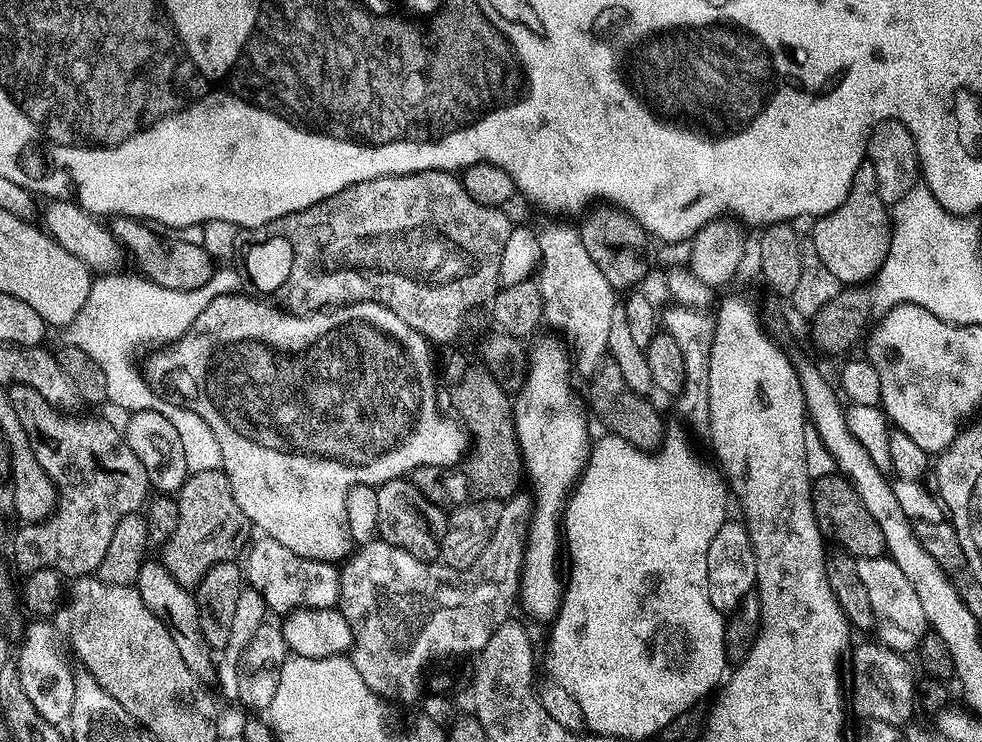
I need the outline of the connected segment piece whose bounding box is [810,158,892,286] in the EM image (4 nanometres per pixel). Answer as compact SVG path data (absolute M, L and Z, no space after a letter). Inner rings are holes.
M865 158L858 166L842 206L838 206L825 216L815 217L813 224L816 225L812 228L810 247L818 254L818 258L822 258L822 266L826 266L826 270L830 270L830 274L834 274L834 278L838 278L841 285L860 286L865 283L863 280L871 281L879 273L890 250L892 222L889 205L884 204L878 194L878 178L874 174L874 166L868 159Z

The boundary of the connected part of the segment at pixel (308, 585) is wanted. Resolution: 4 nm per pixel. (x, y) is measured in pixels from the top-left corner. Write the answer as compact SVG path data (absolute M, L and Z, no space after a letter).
M260 538L254 544L246 552L246 578L252 588L263 593L267 607L273 613L276 611L286 614L299 606L313 610L331 608L339 601L340 568L335 563L302 558L294 554L294 550L286 550L286 546L282 546L277 540Z

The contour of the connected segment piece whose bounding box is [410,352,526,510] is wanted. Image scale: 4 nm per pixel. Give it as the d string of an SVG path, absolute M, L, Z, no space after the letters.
M460 352L452 356L452 376L452 388L456 391L455 415L462 421L465 433L476 441L473 444L471 441L470 451L451 468L426 465L413 470L412 485L445 510L469 503L473 498L515 496L521 487L520 479L523 481L526 473L516 437L513 397L502 390L485 364Z

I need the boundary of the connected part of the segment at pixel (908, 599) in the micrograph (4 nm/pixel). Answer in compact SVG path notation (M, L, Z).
M887 555L858 559L858 578L866 586L866 595L870 597L870 606L876 619L875 635L881 644L903 654L912 654L919 649L924 637L930 632L926 613L922 611L922 602L914 594L914 586L898 570L898 566Z

